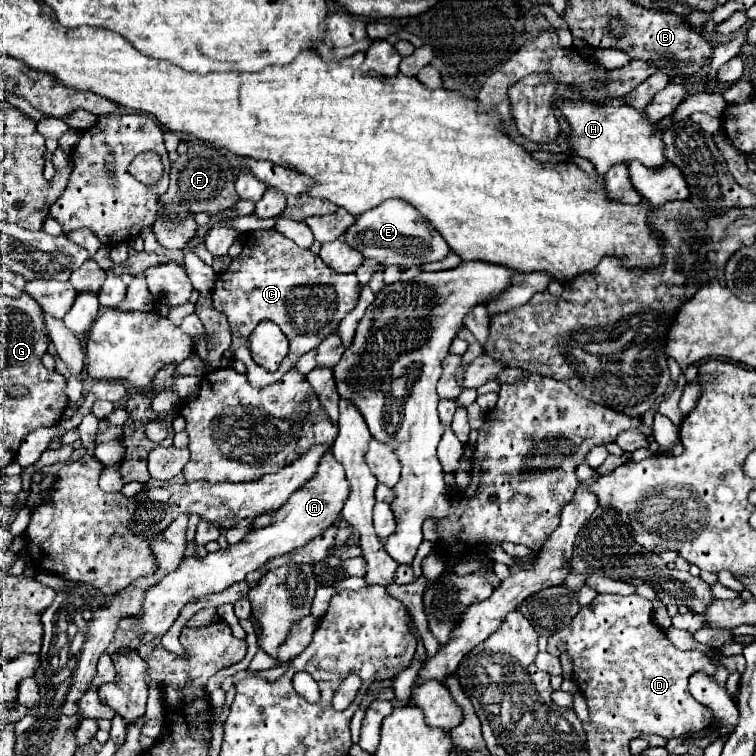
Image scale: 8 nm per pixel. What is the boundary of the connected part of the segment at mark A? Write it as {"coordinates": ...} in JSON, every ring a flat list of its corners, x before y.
{"coordinates":[[330,452,320,460,318,472,310,484,300,488,290,496,290,500,280,506,274,512,274,522,266,528,252,528,238,544,228,546,226,550,216,550,206,554,204,558,200,556,184,556,180,566,166,574,158,584,150,586,144,594,144,602,140,608,140,614,136,616,136,630,134,634,140,636,162,636,168,632,168,628,174,624,174,620,180,616,180,610,192,602,192,600,202,600,210,594,222,592,234,582,242,582,248,572,258,570,264,562,270,558,288,554,302,544,308,544,314,536,322,534,340,514,342,504,346,500,348,484,346,476,342,472,342,464,330,456]]}

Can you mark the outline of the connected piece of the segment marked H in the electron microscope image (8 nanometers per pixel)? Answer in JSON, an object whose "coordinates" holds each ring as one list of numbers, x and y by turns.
{"coordinates":[[560,100,558,102,562,114,572,126,572,146,574,154,588,158,598,174,606,174,614,164,624,164,638,160,646,168,658,170,668,164,664,154,664,140,658,124,650,122,644,112,632,106,600,106,590,104,586,100]]}

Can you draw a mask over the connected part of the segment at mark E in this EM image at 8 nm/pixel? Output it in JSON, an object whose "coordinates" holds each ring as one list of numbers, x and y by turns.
{"coordinates":[[386,200,376,208,366,210,356,218,356,222,344,232,342,240,364,254,364,258,372,258,382,266,400,264,400,266,416,266,426,262,444,260,450,254,450,246,444,238,434,230,434,226,424,220,410,204,402,200]]}

